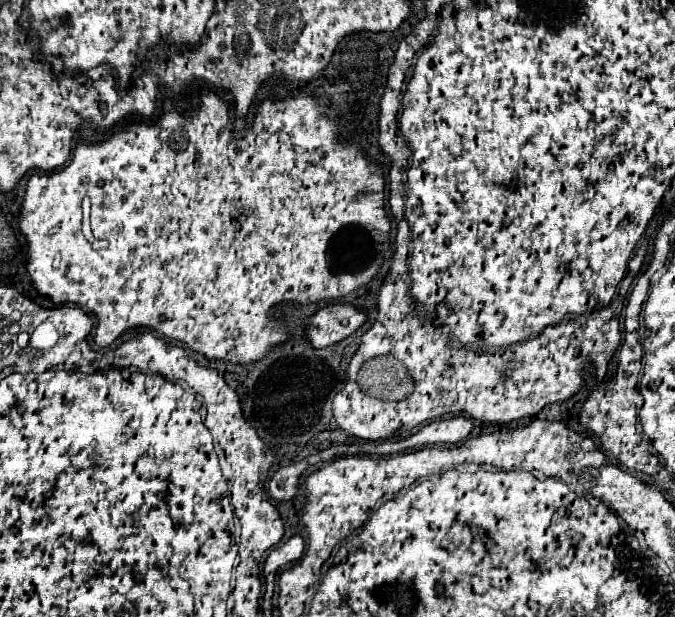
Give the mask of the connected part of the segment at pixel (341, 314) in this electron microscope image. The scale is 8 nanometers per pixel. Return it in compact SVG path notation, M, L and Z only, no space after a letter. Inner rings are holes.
M327 304L309 318L305 336L311 346L325 348L351 336L363 322L365 314L351 304Z

